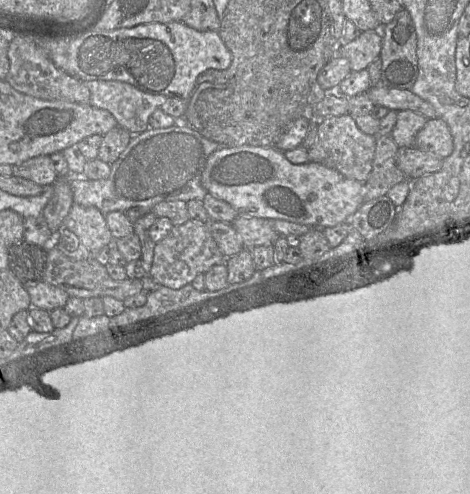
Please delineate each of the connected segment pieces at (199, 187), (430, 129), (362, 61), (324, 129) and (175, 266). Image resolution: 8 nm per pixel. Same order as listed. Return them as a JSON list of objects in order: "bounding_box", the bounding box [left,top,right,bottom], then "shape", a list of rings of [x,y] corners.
[{"bounding_box":[69,121,221,215],"shape":[[[181,121],[167,128],[150,127],[139,134],[132,135],[126,149],[115,162],[110,164],[110,173],[105,179],[69,177],[74,204],[95,207],[106,215],[112,211],[126,213],[132,208],[150,210],[162,201],[203,200],[208,191],[201,182],[202,169],[209,155],[221,147],[220,144],[205,138],[191,127],[183,126]]]},{"bounding_box":[414,118,453,159],"shape":[[[440,118],[427,119],[415,136],[414,147],[443,159],[448,157],[453,151],[453,139],[445,121]]]},{"bounding_box":[336,29,381,71],"shape":[[[380,29],[362,31],[356,39],[339,44],[336,55],[347,58],[352,71],[360,71],[379,57],[381,45]]]},{"bounding_box":[308,114,376,182],"shape":[[[312,114],[312,118],[313,118],[312,123],[317,121],[317,137],[316,137],[314,144],[308,149],[309,161],[317,162],[317,163],[323,164],[326,167],[335,169],[350,179],[365,182],[368,179],[371,169],[372,169],[372,162],[373,162],[373,158],[374,158],[375,145],[376,145],[376,135],[368,135],[368,134],[363,133],[357,127],[354,118],[350,114],[344,114],[344,115],[340,115],[340,116],[329,116],[329,117],[323,118],[323,119],[315,119]]]},{"bounding_box":[149,219,226,289],"shape":[[[189,219],[181,225],[173,226],[164,238],[155,243],[149,275],[162,286],[178,289],[190,284],[197,275],[204,274],[212,266],[225,260],[226,257],[211,235],[210,223],[198,223]]]}]

